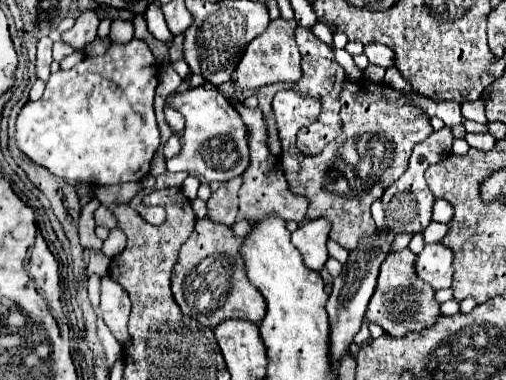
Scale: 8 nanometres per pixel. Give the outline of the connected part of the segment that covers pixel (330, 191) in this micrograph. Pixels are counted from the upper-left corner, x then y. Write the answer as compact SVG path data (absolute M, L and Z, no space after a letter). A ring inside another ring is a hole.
M368 79L346 81L340 93L340 103L340 117L344 123L342 133L318 155L304 155L296 147L296 133L315 122L320 115L318 99L306 99L294 91L280 91L276 93L272 107L282 141L280 163L286 179L290 181L290 189L310 199L308 219L326 219L330 223L330 239L352 251L360 239L376 233L376 223L370 215L370 185L386 189L402 177L408 169L414 145L424 141L430 133L434 133L434 129L430 119L390 85L372 83ZM340 181L344 181L348 189Z

